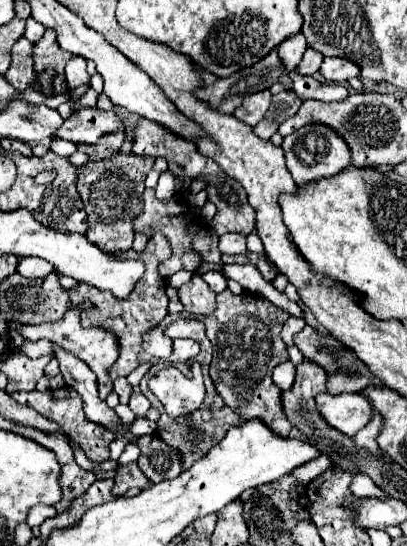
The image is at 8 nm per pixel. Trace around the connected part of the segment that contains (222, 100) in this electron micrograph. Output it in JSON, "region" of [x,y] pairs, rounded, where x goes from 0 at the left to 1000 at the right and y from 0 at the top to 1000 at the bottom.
{"region":[[[673,90],[668,97],[658,97],[658,104],[644,104],[629,119],[580,130],[565,141],[536,145],[526,156],[506,156],[482,170],[482,178],[511,185],[545,207],[570,207],[580,192],[595,192],[600,178],[668,159],[673,152],[688,148],[698,134],[703,119],[693,115],[683,93]]]}

